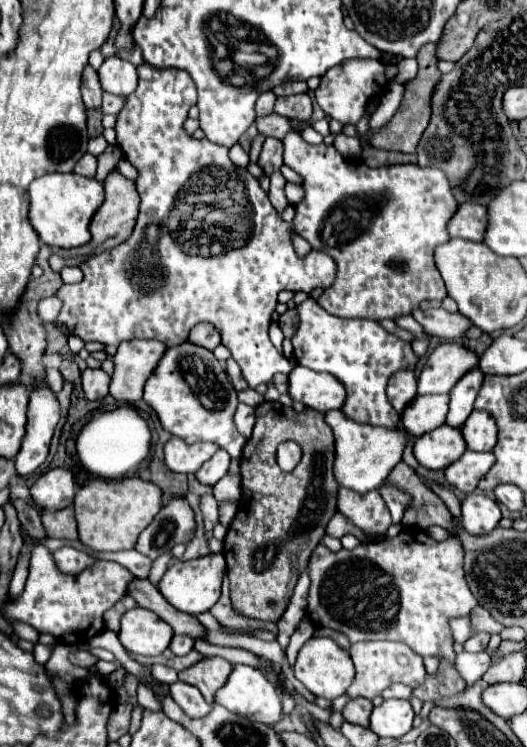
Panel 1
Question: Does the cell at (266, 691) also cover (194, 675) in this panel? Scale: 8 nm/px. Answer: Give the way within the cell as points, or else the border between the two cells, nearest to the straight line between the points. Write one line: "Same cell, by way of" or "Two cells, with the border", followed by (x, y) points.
Two cells, with the border (216, 703), (216, 693), (222, 687), (226, 686), (226, 683), (228, 682), (229, 676), (231, 675), (234, 666)

